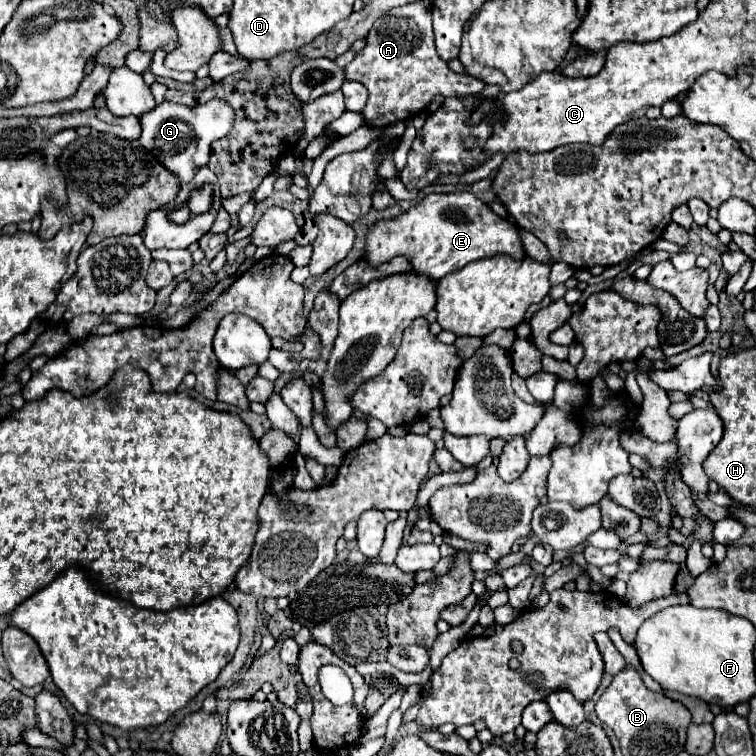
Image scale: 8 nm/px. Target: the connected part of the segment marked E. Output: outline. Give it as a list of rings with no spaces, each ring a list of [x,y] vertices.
[[[457,190],[451,194],[429,194],[399,218],[379,220],[367,234],[363,260],[383,264],[395,256],[405,256],[415,272],[441,280],[469,262],[491,258],[495,254],[507,254],[515,260],[523,260],[527,256],[517,224],[497,216],[471,192]]]

